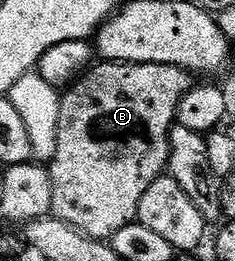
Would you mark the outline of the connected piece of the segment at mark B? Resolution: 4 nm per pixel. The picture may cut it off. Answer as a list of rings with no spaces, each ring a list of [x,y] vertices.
[[[99,62],[99,65],[97,64],[90,70],[83,72],[62,93],[59,102],[59,129],[57,130],[59,145],[57,146],[57,154],[49,162],[49,171],[53,182],[51,215],[56,220],[73,226],[79,232],[84,232],[89,238],[107,242],[110,241],[113,234],[117,234],[117,230],[121,230],[121,226],[129,226],[138,221],[141,198],[145,194],[145,190],[149,190],[149,186],[153,186],[153,182],[157,177],[164,175],[167,166],[167,155],[169,154],[171,130],[177,123],[181,98],[193,87],[193,76],[192,73],[186,72],[183,68],[165,66],[164,64],[117,64],[114,62]]]

